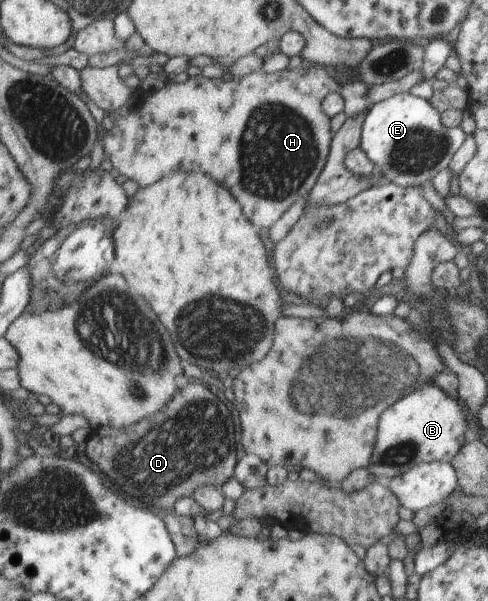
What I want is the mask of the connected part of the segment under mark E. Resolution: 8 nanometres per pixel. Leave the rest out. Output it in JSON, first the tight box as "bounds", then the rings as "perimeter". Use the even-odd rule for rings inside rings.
{"bounds":[361,92,466,187],"perimeter":[[[402,92],[381,102],[375,103],[368,111],[361,135],[361,148],[368,157],[378,165],[383,173],[384,182],[394,182],[404,187],[422,186],[422,183],[434,179],[440,171],[444,171],[456,151],[462,147],[466,133],[462,127],[449,128],[442,122],[442,114],[432,105],[430,100]]]}

